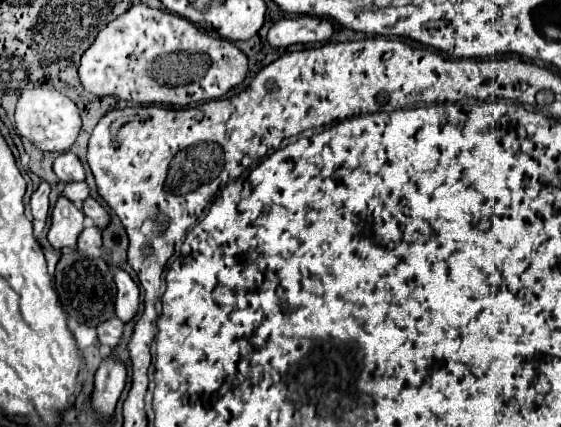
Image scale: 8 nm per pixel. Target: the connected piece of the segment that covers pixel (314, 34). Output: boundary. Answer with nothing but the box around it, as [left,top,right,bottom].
[268,16,332,48]

